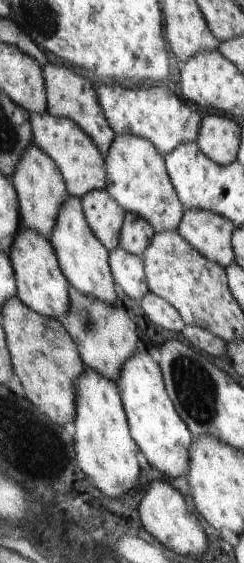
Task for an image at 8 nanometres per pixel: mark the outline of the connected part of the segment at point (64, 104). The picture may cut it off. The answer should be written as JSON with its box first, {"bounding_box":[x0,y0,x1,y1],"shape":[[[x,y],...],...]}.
{"bounding_box":[43,62,117,158],"shape":[[[49,62],[43,68],[43,77],[47,92],[47,112],[57,117],[72,119],[93,140],[105,158],[117,134],[107,123],[95,91],[95,84],[84,76],[74,74],[64,65]]]}

